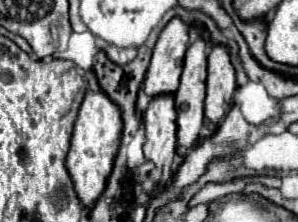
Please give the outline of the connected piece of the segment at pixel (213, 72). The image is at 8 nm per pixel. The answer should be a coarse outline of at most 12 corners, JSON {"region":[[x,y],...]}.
{"region":[[211,46],[205,116],[219,124],[237,88],[229,48]]}

